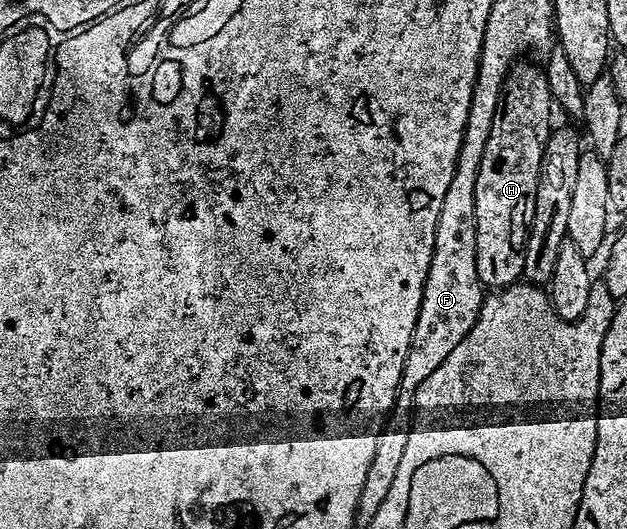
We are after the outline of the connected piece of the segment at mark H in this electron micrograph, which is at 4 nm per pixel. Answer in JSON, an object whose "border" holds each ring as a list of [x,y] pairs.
{"border":[[[517,62],[501,84],[495,118],[475,178],[475,266],[489,290],[509,288],[525,275],[525,243],[535,210],[535,190],[555,101],[540,67]]]}

